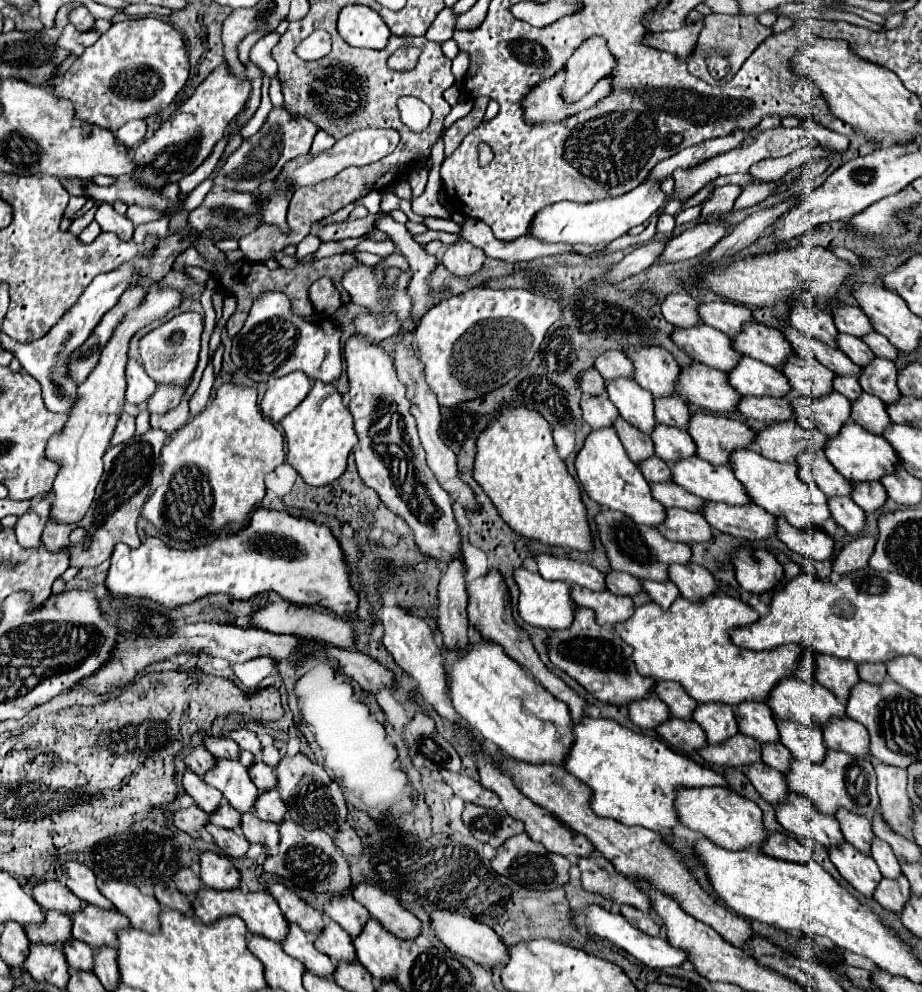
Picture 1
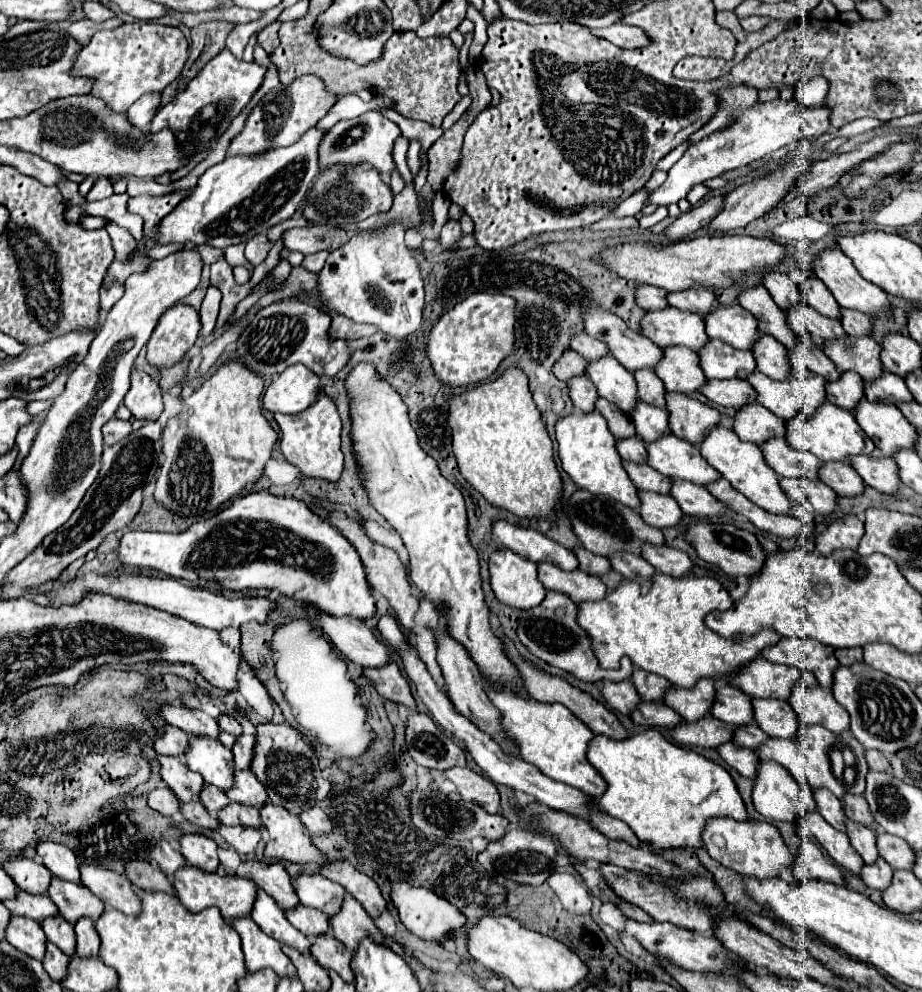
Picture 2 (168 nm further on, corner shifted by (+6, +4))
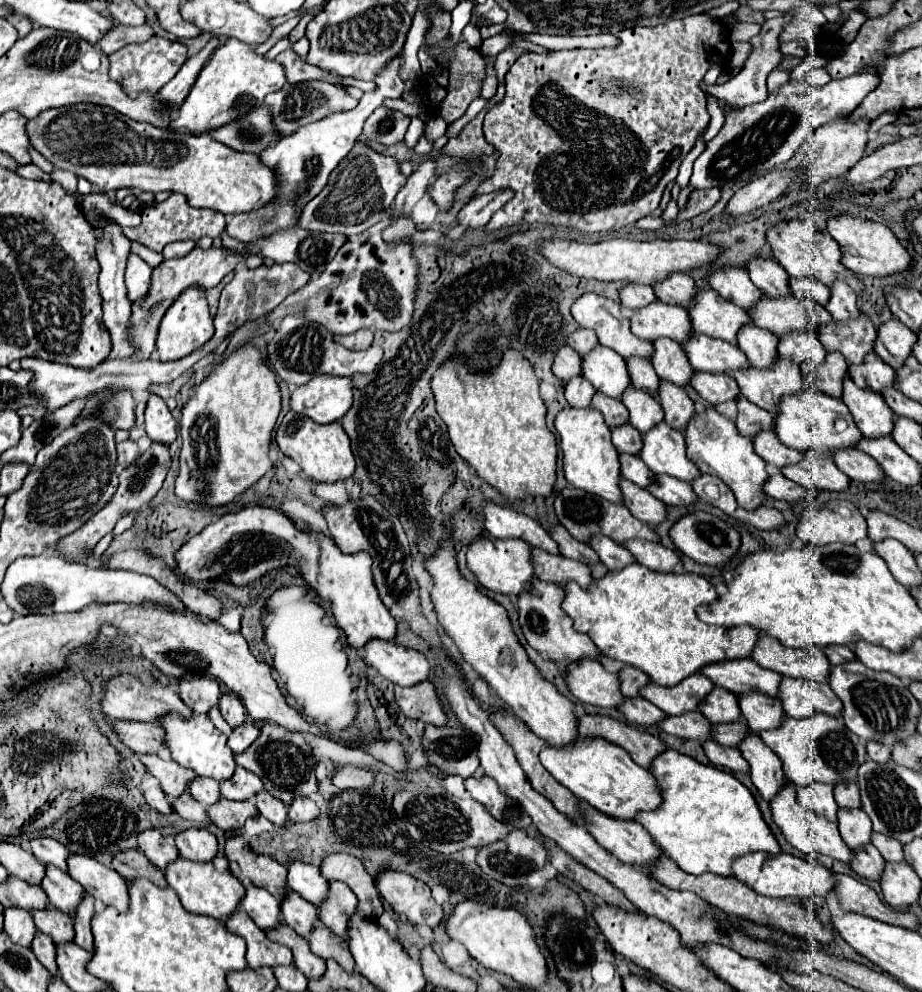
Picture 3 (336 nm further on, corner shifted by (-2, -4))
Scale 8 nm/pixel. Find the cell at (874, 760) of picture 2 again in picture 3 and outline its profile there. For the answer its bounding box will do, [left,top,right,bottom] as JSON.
[866,743,892,765]

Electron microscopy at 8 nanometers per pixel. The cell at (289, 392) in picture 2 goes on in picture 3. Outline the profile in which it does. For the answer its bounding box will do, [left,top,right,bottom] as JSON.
[290,375,352,423]

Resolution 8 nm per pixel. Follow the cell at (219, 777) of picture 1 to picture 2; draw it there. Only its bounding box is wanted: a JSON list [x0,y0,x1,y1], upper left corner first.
[186,735,234,789]

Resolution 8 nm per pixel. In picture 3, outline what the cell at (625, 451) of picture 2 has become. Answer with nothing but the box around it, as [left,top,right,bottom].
[612,425,642,457]

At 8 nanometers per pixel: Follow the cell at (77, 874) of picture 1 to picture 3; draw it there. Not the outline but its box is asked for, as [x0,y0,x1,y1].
[30,837,70,873]

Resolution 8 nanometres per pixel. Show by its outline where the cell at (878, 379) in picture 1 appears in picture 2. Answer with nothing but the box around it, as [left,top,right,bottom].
[824,335,882,381]

